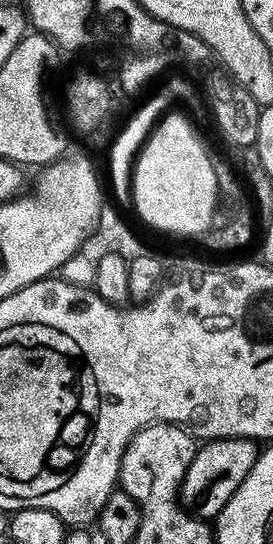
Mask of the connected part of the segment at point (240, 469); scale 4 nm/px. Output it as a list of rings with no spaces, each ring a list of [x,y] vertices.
[[[210,439],[201,442],[180,483],[178,498],[181,504],[197,519],[215,520],[230,497],[238,493],[242,481],[246,481],[254,462],[252,447],[254,443],[250,439]]]

